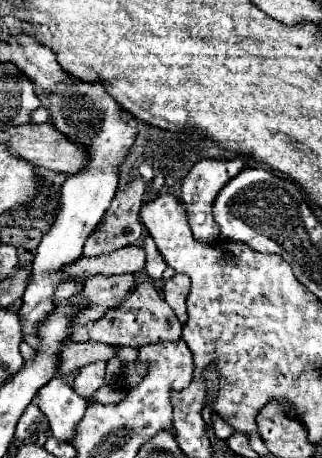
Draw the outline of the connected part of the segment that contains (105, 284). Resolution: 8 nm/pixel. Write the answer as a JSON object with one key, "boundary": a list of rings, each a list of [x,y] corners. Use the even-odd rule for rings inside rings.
{"boundary":[[[120,274],[120,276],[92,276],[84,282],[82,294],[90,300],[90,306],[84,312],[78,312],[72,320],[74,326],[84,326],[88,322],[94,322],[104,316],[106,310],[112,310],[122,304],[128,292],[134,288],[134,276],[132,274]]]}

